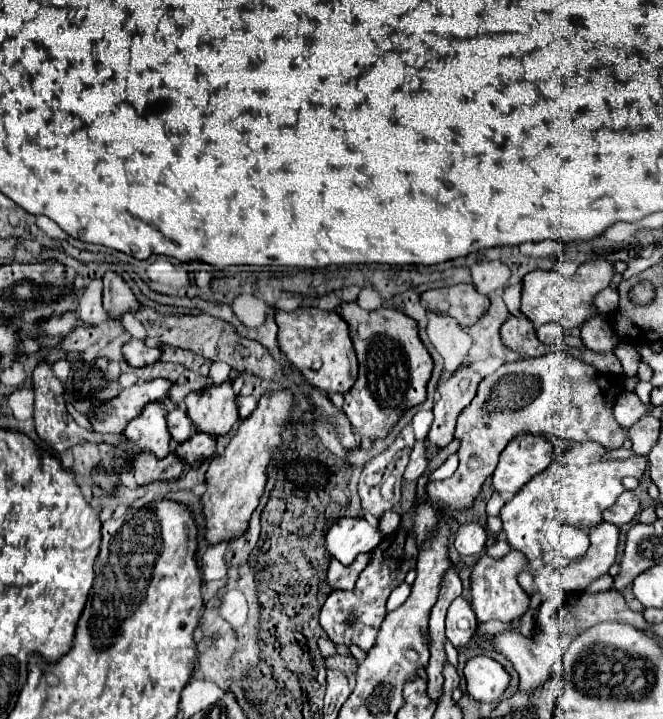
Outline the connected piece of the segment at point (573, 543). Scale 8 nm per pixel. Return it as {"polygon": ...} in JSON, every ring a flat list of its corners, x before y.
{"polygon":[[558,526,558,530,550,536,550,544,560,556,566,556,568,560,574,560,574,558,580,558,582,554,586,554,586,550,590,546,590,540,578,528]]}

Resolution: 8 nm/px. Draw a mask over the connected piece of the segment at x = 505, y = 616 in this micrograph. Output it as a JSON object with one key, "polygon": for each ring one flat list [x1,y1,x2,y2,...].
{"polygon":[[510,550,506,556,498,560,488,554,484,554,478,560,478,564,472,570,472,608,480,622,488,622,488,620,512,622,528,610,530,597,522,590,516,578,522,572,522,568,528,568,528,562,524,554,520,554,518,550]]}

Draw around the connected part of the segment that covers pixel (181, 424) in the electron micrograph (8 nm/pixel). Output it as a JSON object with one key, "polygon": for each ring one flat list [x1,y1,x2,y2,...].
{"polygon":[[174,408,168,414,168,426,170,426,170,434,172,434,174,442,184,442,186,438,194,436,194,432,196,432,194,422,186,414,186,410,182,410,182,408]]}

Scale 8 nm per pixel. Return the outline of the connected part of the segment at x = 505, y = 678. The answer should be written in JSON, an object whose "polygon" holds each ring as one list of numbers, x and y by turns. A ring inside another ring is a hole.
{"polygon":[[488,656,470,658,464,666,468,694,478,702,498,702,510,684,510,674]]}

